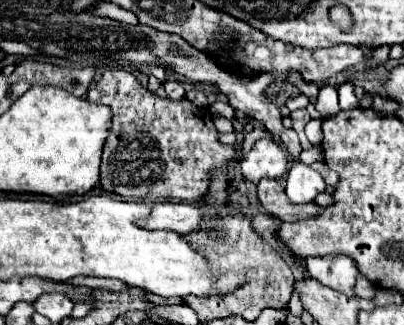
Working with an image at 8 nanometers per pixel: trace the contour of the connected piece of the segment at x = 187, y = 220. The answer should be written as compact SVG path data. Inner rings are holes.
M161 201L161 203L153 203L151 215L143 219L143 227L153 231L165 229L175 233L191 233L199 227L201 219L203 219L203 211L199 205Z

